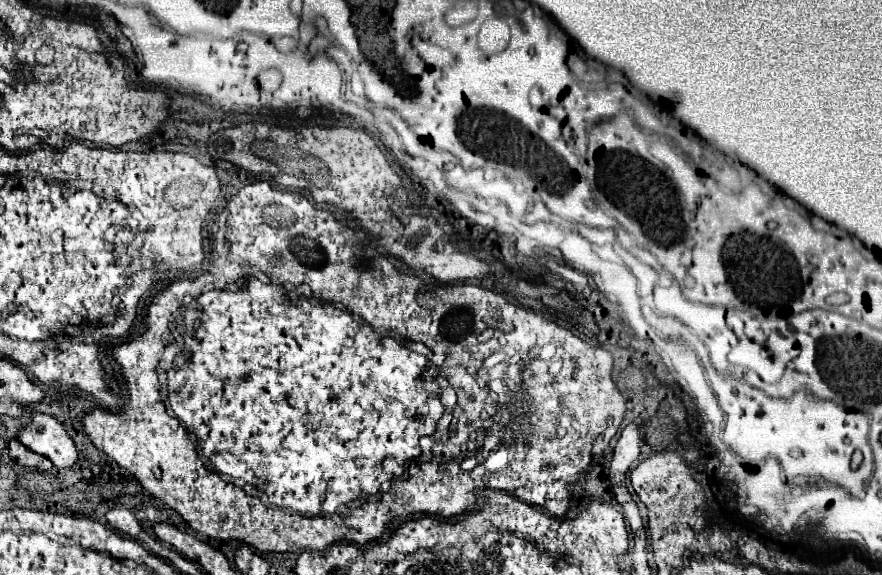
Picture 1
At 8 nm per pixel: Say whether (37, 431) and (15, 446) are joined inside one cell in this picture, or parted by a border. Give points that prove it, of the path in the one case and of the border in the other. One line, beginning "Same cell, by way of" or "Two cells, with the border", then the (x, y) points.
Two cells, with the border (18, 437), (18, 440), (26, 448), (36, 452), (36, 454), (49, 458), (54, 466)

